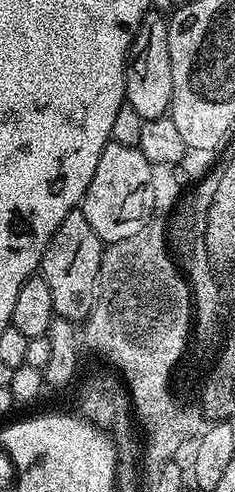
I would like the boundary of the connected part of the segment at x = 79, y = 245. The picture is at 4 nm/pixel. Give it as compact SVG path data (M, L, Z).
M76 209L61 221L57 233L49 241L43 254L41 278L49 285L53 293L53 305L58 318L72 321L86 320L95 300L95 286L101 269L103 240L93 233L93 225L85 221L82 210Z

